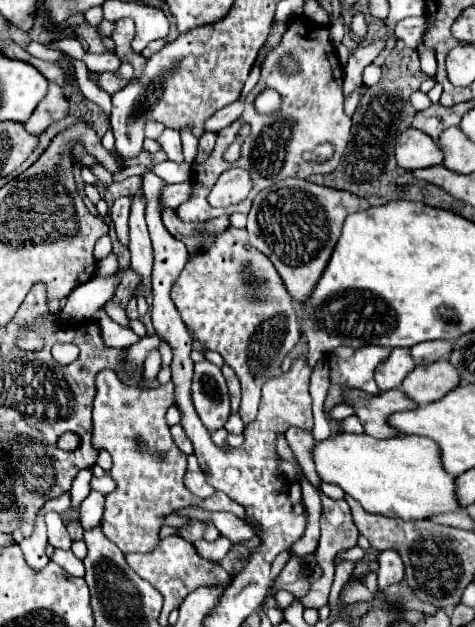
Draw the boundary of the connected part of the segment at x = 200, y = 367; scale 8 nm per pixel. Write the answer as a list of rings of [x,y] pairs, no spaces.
[[[209,360],[195,364],[193,404],[203,426],[209,432],[223,428],[231,414],[227,384],[221,374],[221,368],[211,364]]]

